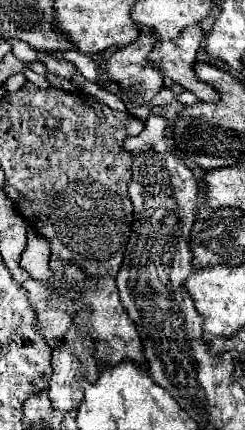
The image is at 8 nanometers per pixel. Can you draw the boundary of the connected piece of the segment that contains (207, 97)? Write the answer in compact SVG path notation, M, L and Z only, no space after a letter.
M192 25L184 29L178 39L160 41L150 53L150 61L162 69L164 77L170 77L172 81L180 83L182 87L192 91L200 101L212 103L218 101L222 93L218 93L212 85L200 81L198 75L194 73L196 55L202 39L204 39L204 31L198 25Z

